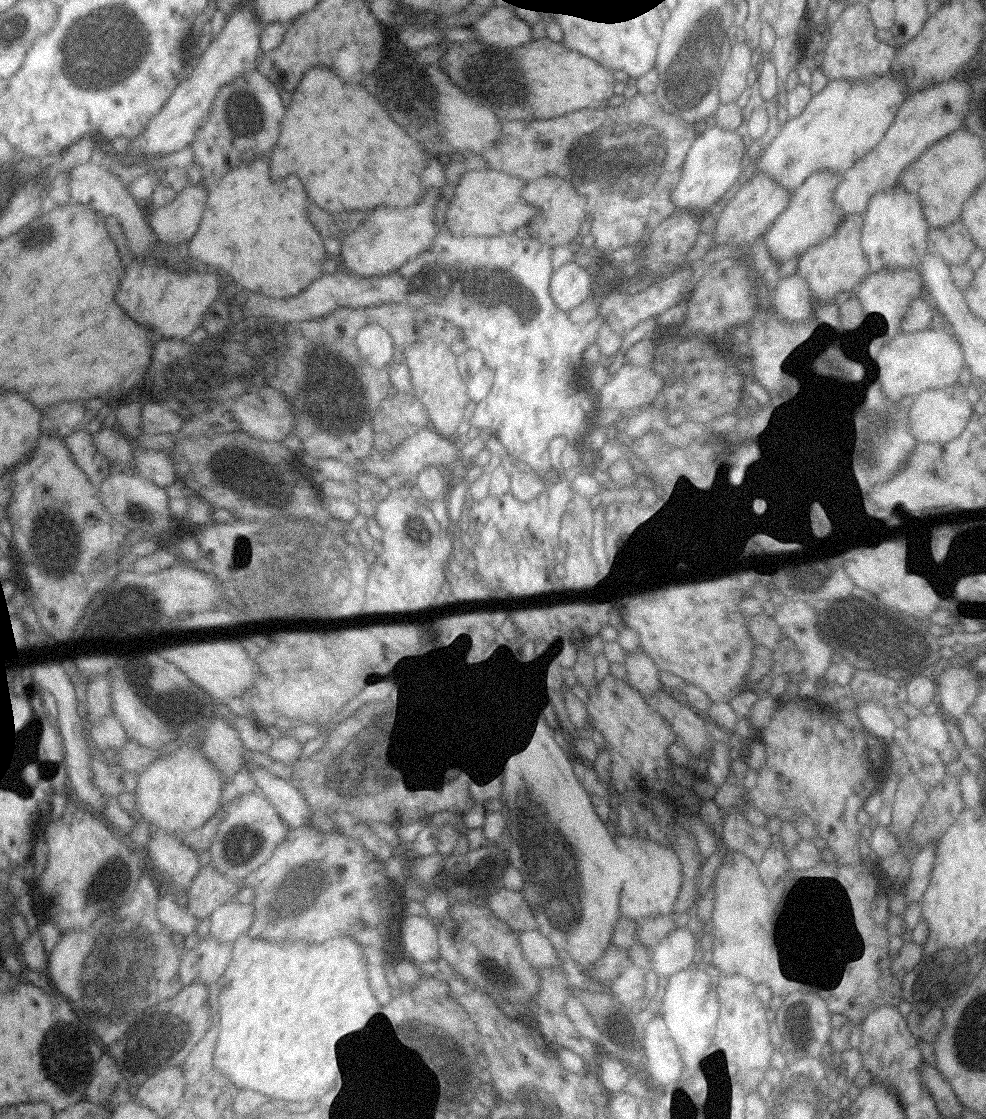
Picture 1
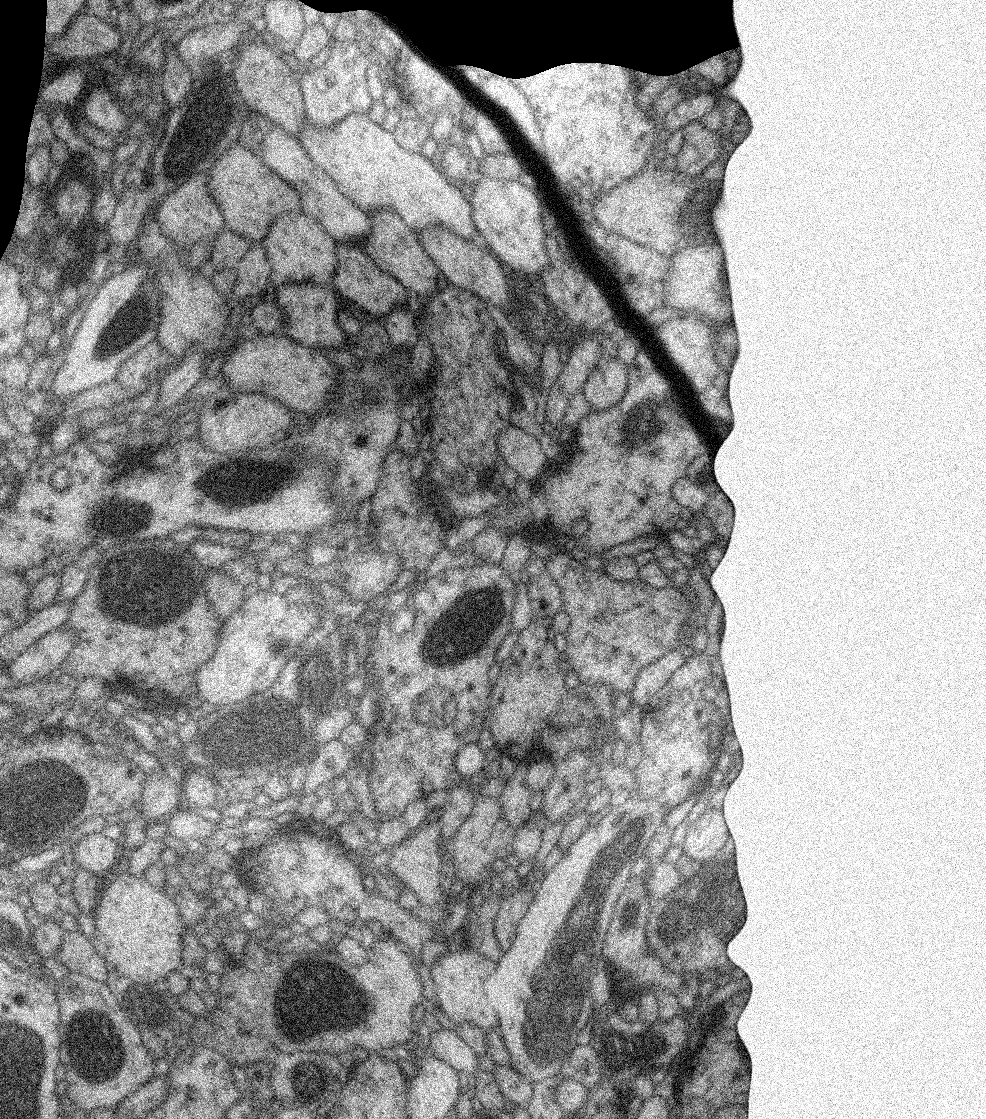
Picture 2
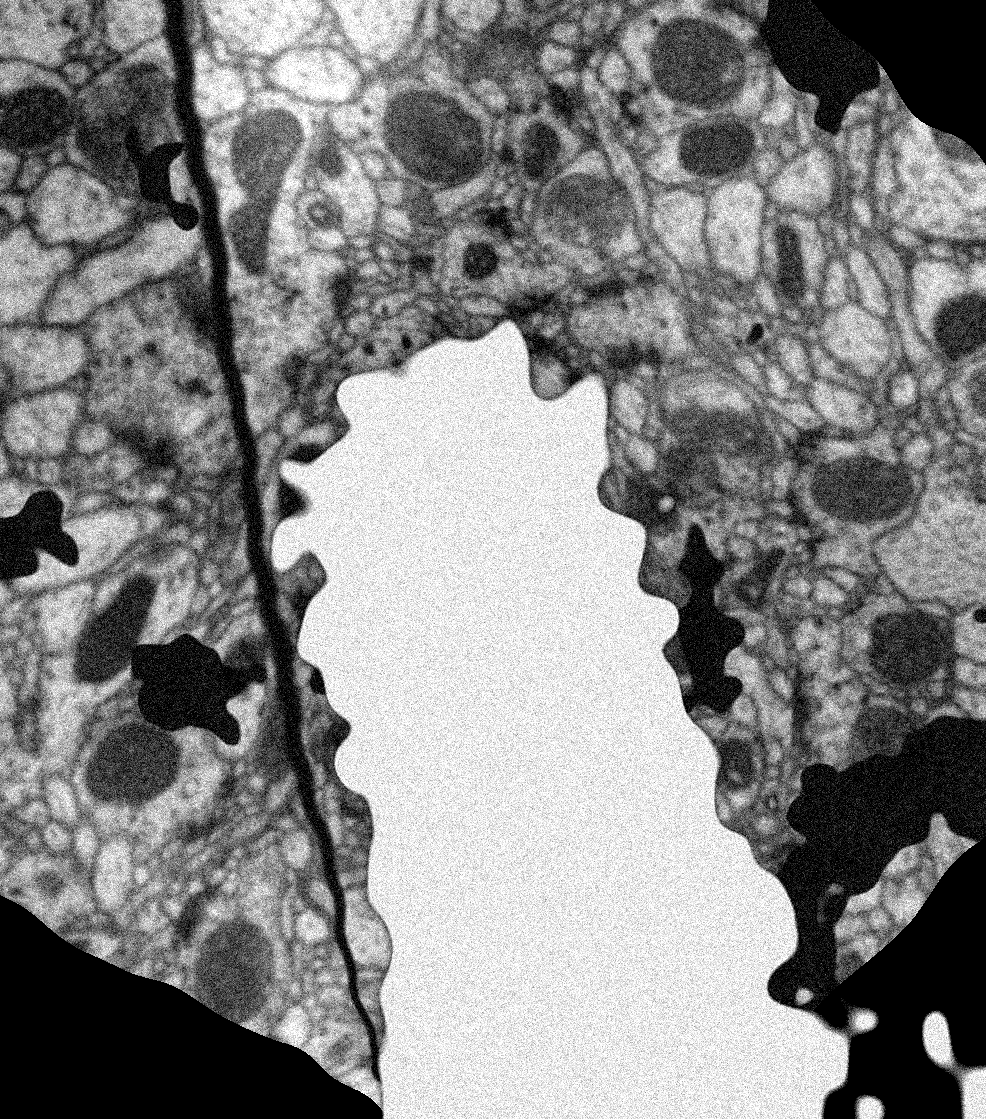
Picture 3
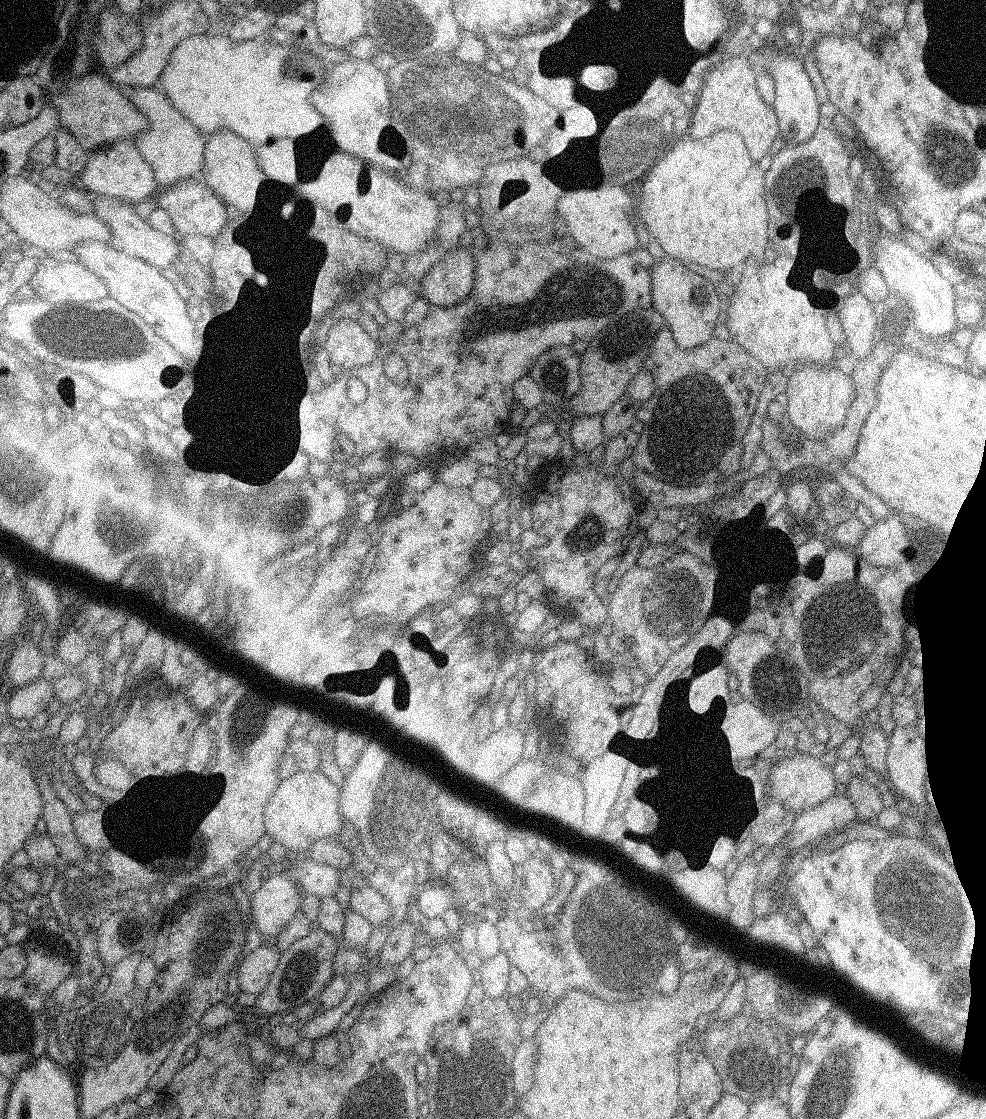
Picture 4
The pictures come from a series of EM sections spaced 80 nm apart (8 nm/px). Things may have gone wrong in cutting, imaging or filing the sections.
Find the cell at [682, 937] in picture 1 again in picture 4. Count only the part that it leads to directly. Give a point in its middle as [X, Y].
[318, 880]

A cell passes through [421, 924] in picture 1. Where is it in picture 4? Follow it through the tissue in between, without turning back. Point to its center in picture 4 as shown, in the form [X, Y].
[495, 973]

